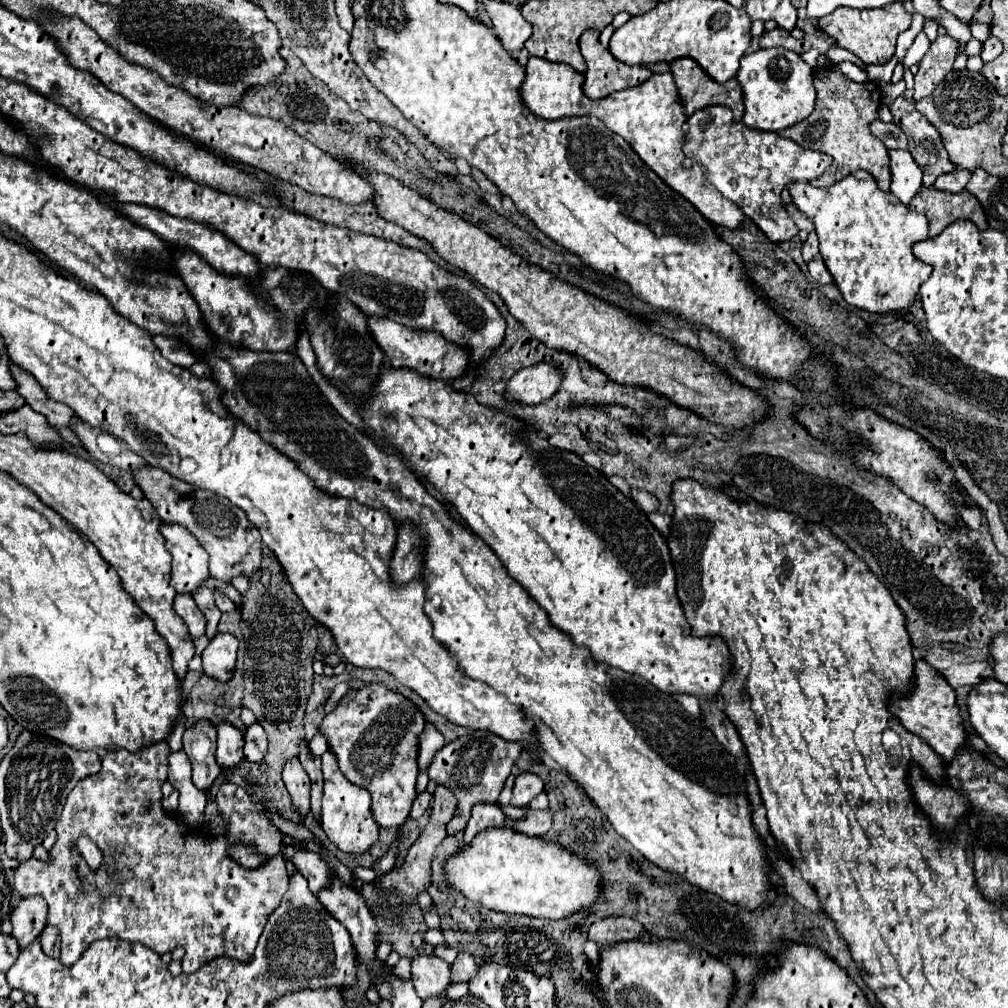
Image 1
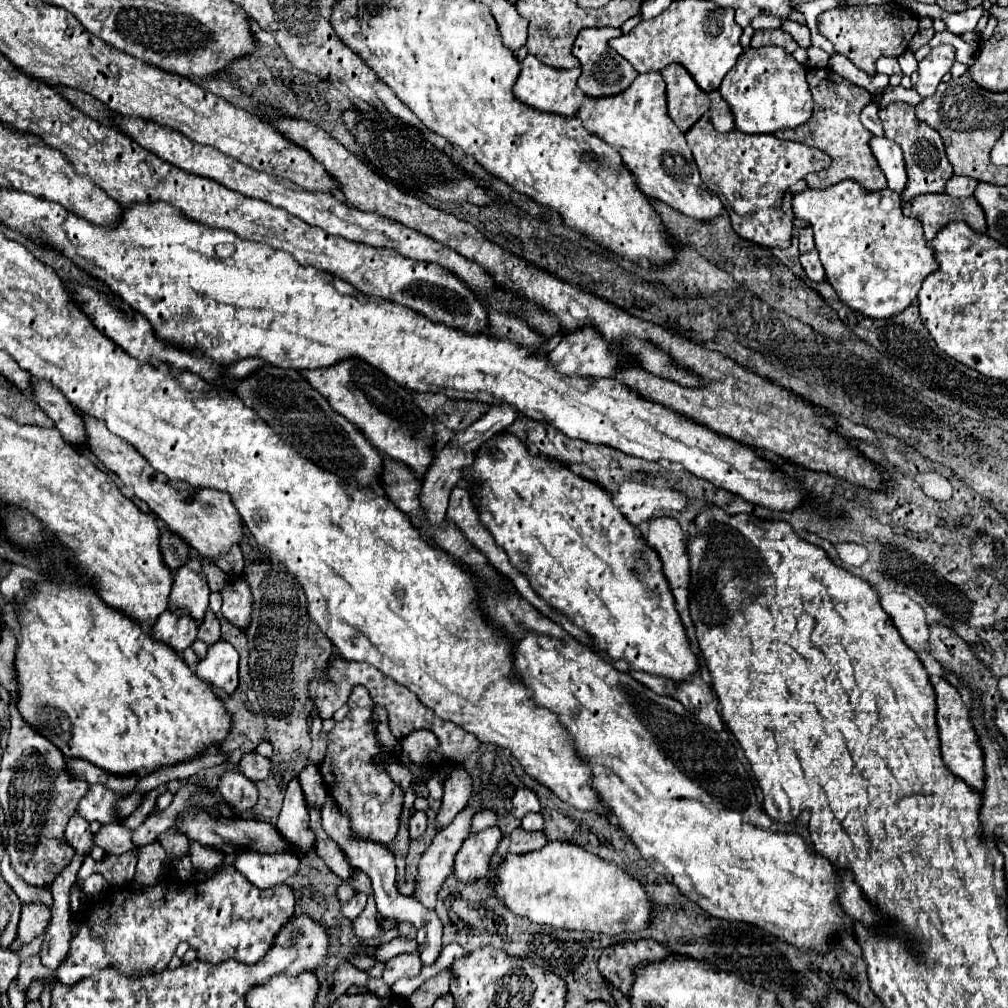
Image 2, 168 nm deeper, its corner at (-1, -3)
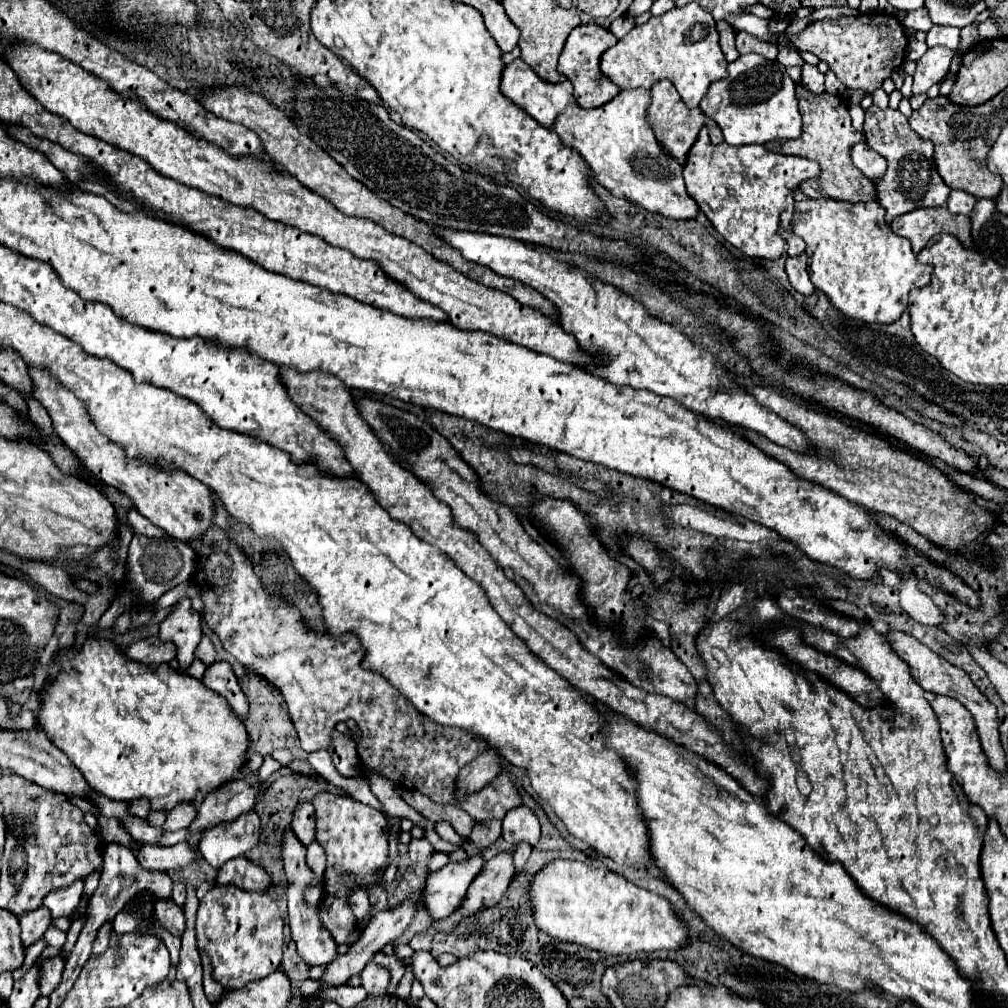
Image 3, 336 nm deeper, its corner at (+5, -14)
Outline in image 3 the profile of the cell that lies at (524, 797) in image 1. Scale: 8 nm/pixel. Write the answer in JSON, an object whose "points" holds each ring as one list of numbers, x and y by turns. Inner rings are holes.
{"points":[[525,805,511,809,503,819,503,839,509,841,511,845,517,845,521,841,537,845,539,821,537,821,535,813]]}

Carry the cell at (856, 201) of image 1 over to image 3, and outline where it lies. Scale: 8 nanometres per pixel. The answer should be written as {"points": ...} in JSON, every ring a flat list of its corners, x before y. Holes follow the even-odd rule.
{"points":[[805,199,795,203,795,213,791,221,793,233,807,243,809,257,809,277,813,285,823,291,829,301,849,319,865,323,893,323,907,309,909,291,915,287,925,287,931,279,933,267,917,261,911,243,891,231,885,221,885,209,877,201,849,203,837,199]]}

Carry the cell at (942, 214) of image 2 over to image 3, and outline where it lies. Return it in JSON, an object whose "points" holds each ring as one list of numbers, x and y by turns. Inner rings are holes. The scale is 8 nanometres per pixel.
{"points":[[945,207,917,209,899,215,891,221,891,229,911,241,915,255,939,233,955,235,963,247,971,247,971,219,967,215,951,215]]}

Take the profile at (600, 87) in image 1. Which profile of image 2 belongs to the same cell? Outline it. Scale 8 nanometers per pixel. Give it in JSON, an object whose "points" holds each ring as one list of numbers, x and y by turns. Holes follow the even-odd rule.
{"points":[[583,28,573,44,573,56,581,62,581,76,577,80,579,88,593,98,601,96,615,96,629,88,629,84,635,80,637,72,631,68,631,64,621,58,613,48,609,48,608,42,621,36,621,28]]}

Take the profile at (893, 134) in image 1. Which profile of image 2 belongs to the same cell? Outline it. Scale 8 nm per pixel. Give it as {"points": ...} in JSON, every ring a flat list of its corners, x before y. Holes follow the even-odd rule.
{"points":[[871,102,871,104,867,104,867,106,861,110,859,118,861,118,863,126,865,126,871,134,875,134,875,136,883,136,883,128,881,128,881,122,879,122,877,112,879,112,877,104,873,104,873,102]]}

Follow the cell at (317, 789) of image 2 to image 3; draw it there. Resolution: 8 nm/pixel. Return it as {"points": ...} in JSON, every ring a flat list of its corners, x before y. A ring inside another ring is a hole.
{"points":[[311,801,297,803,291,827,303,845,309,845,311,841,315,841,315,817,313,815,315,815,315,807]]}

